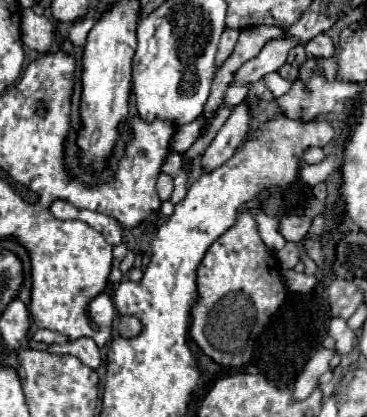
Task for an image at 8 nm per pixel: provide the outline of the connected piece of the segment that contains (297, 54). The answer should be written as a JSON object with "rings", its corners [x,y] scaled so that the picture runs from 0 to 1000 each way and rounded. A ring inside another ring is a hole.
{"rings":[[[807,108],[801,118],[790,118],[790,127],[785,127],[785,151],[790,156],[817,161],[828,146],[834,146],[834,127],[828,127],[828,113],[823,108]]]}

